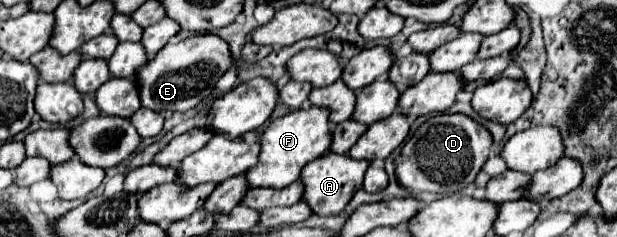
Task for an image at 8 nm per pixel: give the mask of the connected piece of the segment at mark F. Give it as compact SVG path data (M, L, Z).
M308 106L272 120L260 134L258 164L244 172L248 188L284 188L298 180L300 170L328 152L332 142L332 130L328 122L328 110Z

